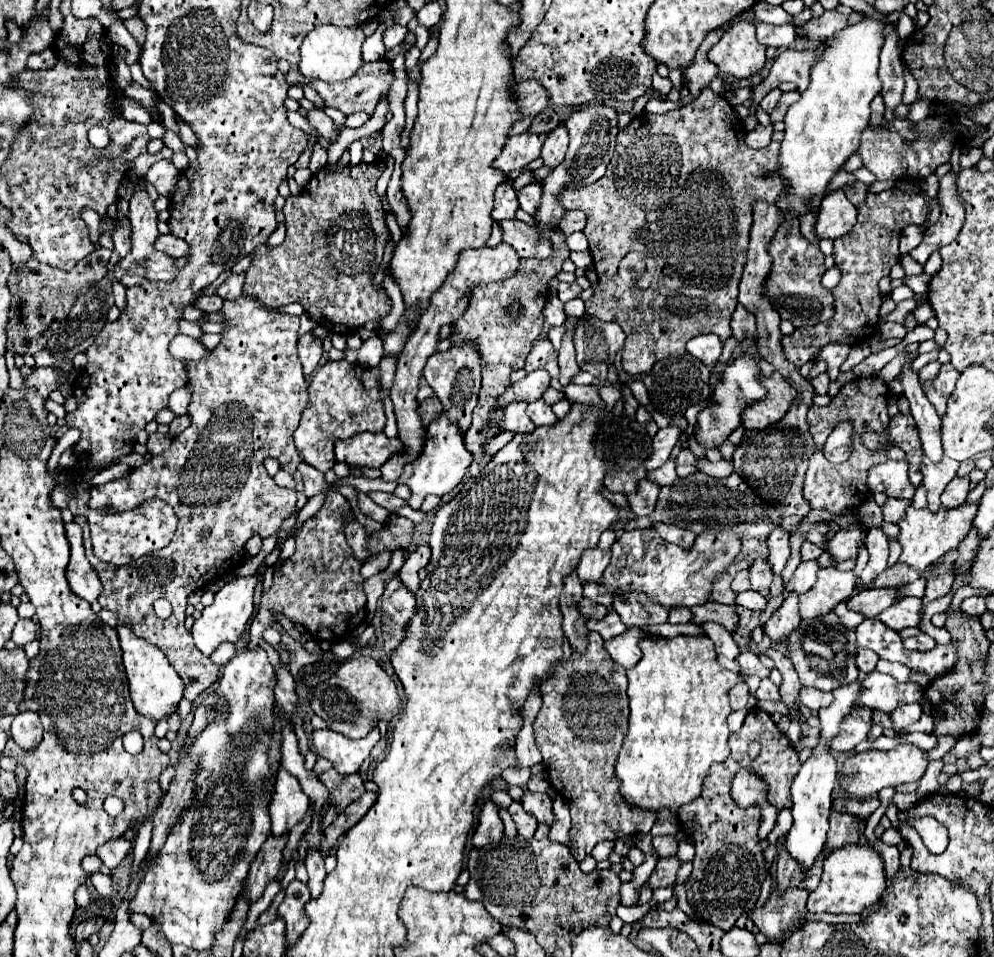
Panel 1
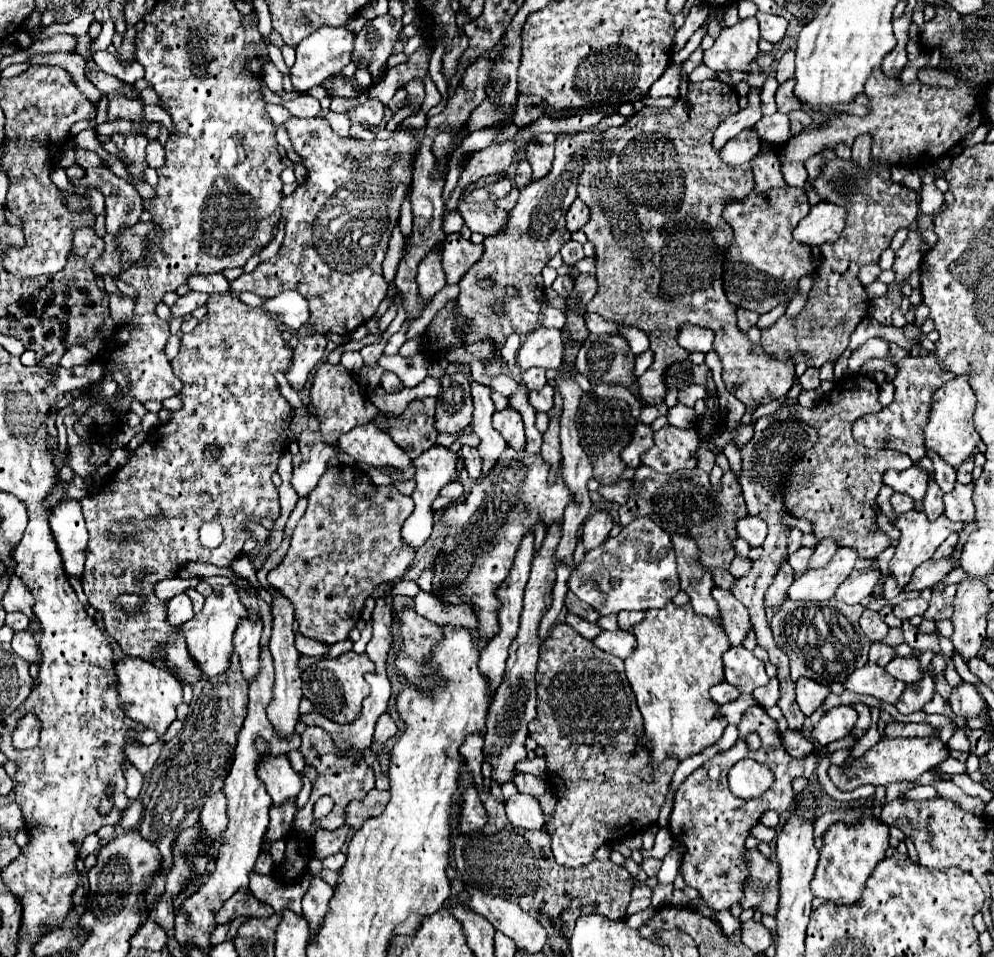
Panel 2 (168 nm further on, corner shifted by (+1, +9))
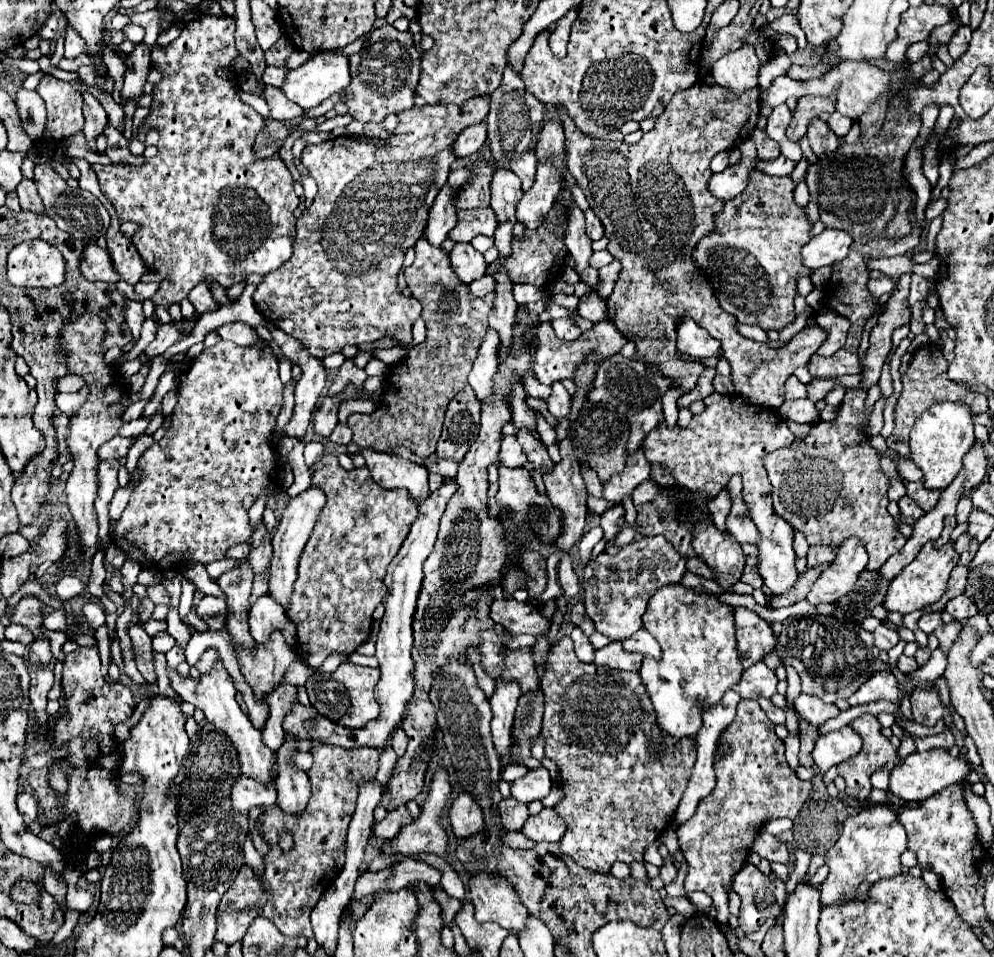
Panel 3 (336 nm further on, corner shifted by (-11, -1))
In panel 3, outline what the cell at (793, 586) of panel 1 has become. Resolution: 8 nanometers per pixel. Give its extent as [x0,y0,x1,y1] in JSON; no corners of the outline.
[807,545,835,567]

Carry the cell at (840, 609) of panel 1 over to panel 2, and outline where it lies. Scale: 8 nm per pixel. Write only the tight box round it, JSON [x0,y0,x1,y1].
[835,569,879,605]

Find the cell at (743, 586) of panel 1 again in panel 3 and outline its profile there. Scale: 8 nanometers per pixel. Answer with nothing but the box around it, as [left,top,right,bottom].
[741,557,767,589]

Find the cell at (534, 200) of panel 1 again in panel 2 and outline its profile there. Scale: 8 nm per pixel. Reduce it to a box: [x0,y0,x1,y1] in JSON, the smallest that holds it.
[513,161,531,189]

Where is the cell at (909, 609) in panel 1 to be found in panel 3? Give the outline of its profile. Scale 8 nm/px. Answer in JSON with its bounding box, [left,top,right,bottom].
[919,613,943,633]

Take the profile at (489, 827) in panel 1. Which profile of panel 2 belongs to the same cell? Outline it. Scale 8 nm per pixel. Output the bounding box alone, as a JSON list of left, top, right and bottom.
[459,785,489,833]

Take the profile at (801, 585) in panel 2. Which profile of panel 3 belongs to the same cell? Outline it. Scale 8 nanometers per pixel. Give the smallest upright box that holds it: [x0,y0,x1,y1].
[807,535,867,605]

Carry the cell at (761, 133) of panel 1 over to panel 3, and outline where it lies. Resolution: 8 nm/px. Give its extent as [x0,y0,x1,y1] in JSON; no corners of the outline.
[707,139,757,201]

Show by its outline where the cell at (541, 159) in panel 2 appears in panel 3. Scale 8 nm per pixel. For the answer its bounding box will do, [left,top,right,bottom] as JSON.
[517,163,561,229]

